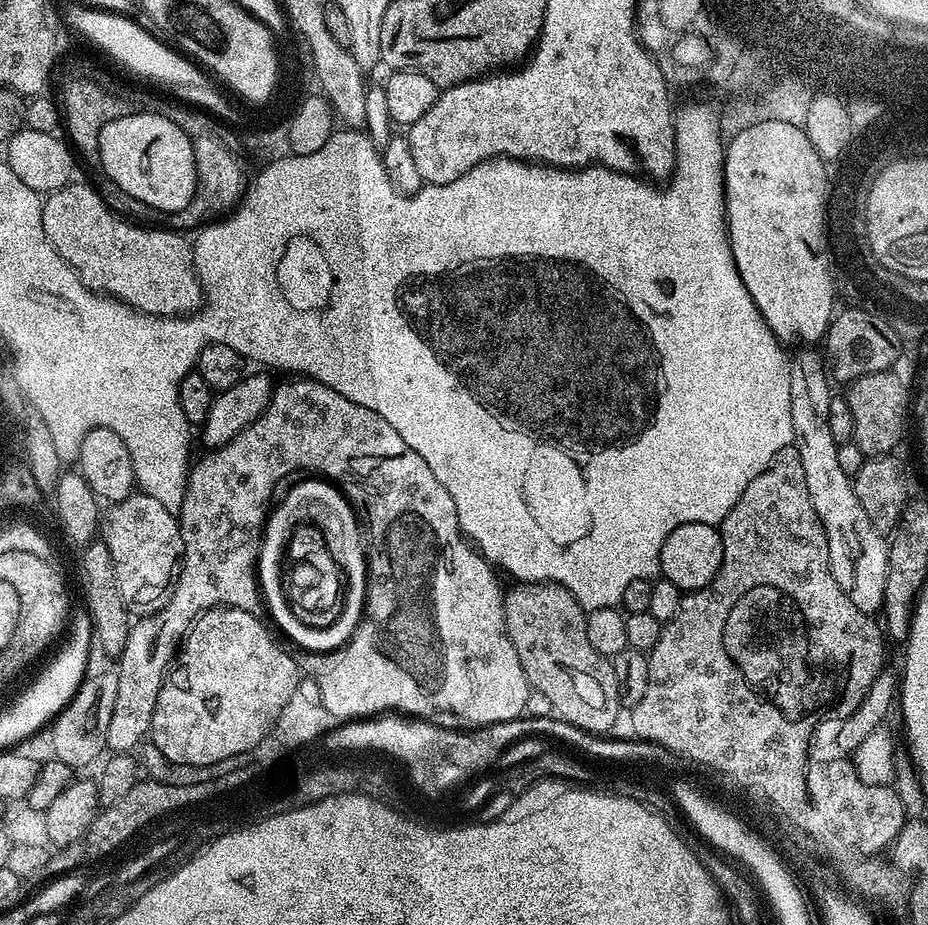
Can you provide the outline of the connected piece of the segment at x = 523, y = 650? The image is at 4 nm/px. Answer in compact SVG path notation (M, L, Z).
M516 582L511 586L512 589L504 592L504 617L508 637L518 654L518 662L522 662L529 685L550 698L553 713L564 722L593 734L611 733L608 731L622 713L618 678L614 678L611 659L590 646L590 637L586 634L586 609L561 584Z

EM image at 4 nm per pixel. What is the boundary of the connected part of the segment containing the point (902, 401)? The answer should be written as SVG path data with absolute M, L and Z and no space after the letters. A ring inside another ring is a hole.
M892 370L878 374L866 374L847 385L846 399L850 414L854 414L852 440L863 451L865 457L875 458L895 453L904 436L904 423L910 420L910 393Z

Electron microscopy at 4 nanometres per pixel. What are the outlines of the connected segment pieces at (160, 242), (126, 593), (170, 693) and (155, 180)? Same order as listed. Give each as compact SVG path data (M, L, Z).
M66 183L58 190L47 193L43 197L40 209L42 210L42 230L46 230L46 238L50 242L50 246L54 246L54 250L58 250L58 254L76 271L76 277L80 279L84 287L97 294L110 296L113 300L121 300L123 304L128 304L131 308L135 308L138 312L144 312L147 316L185 317L192 315L193 312L200 311L202 305L205 303L204 288L200 284L200 279L196 273L196 263L192 257L192 244L189 241L184 241L183 238L185 237L179 231L165 230L160 226L141 226L139 223L113 212L108 208L106 202L100 197L99 191L93 185L91 188L88 184L76 183Z
M133 494L121 504L111 505L102 520L102 541L110 550L110 557L116 567L118 590L128 606L133 609L136 607L144 608L140 610L152 610L168 599L182 563L184 543L180 537L177 517L170 510L166 510L166 506L158 502L158 498Z
M227 606L210 608L207 612L201 612L199 618L196 619L196 623L189 628L188 635L183 637L174 657L174 663L169 667L162 686L158 690L150 733L150 743L158 746L158 750L162 750L162 754L166 754L169 764L210 766L214 762L222 762L223 759L250 751L266 738L268 732L274 726L278 714L282 714L282 706L286 706L286 702L290 702L290 694L294 694L294 690L301 687L300 672L296 669L295 662L272 641L272 636L268 633L268 628L262 621L263 619L260 616L250 614L246 610L238 610Z
M159 111L130 114L129 117L113 118L106 122L106 126L102 126L98 134L98 154L105 177L116 182L131 198L136 198L160 212L169 214L182 211L194 197L196 170L192 140Z

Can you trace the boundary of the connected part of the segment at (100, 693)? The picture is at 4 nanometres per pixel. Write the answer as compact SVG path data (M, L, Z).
M115 671L95 678L85 676L80 689L72 695L71 702L60 711L50 725L51 755L66 762L66 766L74 770L80 770L87 764L94 763L96 759L99 761L106 752L106 730L110 726L110 714L114 714L114 698L117 695L118 678Z

